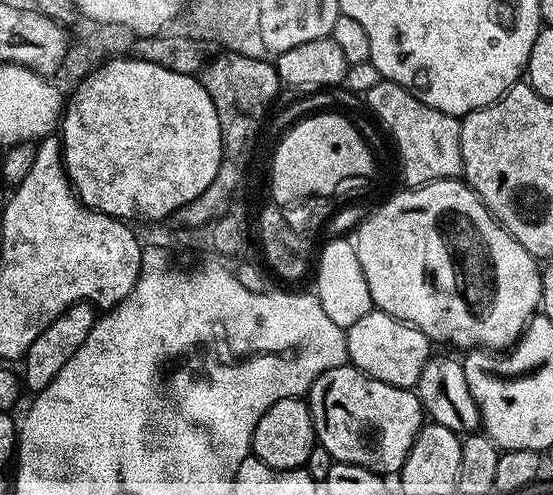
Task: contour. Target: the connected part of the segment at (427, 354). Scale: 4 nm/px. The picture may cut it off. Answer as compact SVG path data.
M377 308L360 316L356 324L345 327L345 333L349 365L396 388L414 390L420 380L420 372L424 372L424 364L432 357L432 343L427 334Z

